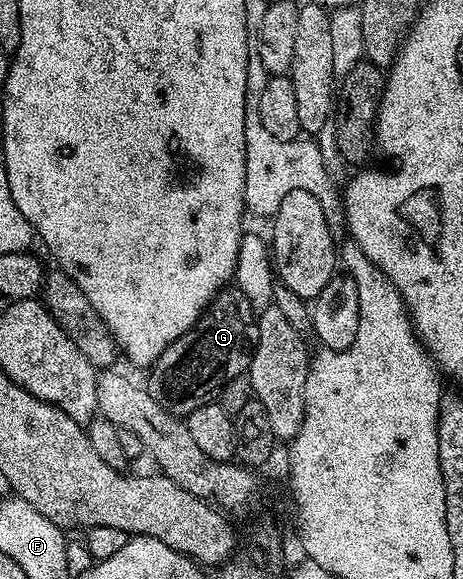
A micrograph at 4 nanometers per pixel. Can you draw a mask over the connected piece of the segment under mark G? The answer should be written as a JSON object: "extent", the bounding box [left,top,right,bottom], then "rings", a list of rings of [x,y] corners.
{"extent":[146,288,258,416],"rings":[[[236,288],[220,290],[219,295],[209,303],[202,316],[199,317],[195,327],[182,334],[177,340],[173,340],[169,344],[169,348],[165,348],[161,352],[159,359],[150,366],[151,383],[146,383],[146,390],[169,413],[176,416],[189,415],[197,408],[216,401],[219,397],[219,391],[222,390],[226,382],[250,371],[251,358],[255,354],[258,331],[257,312],[251,307],[245,295]]]}

